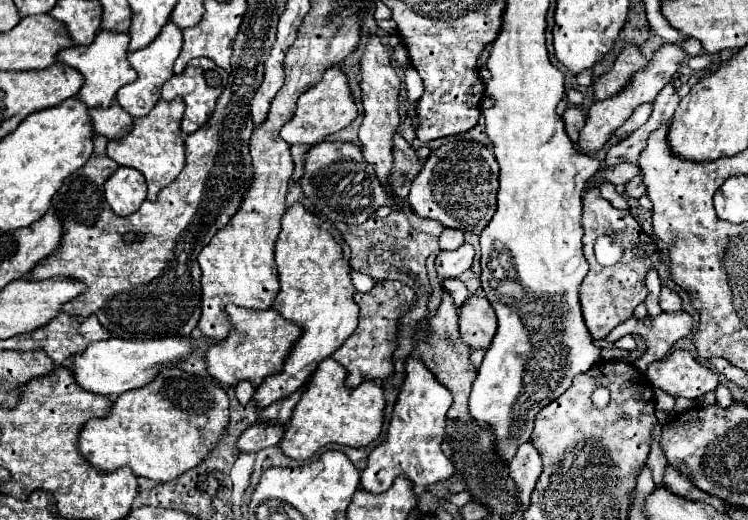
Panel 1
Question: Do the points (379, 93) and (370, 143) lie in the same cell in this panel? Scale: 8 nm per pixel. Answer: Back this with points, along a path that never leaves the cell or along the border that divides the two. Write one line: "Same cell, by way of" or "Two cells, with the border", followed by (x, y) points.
Same cell, by way of (374, 98)

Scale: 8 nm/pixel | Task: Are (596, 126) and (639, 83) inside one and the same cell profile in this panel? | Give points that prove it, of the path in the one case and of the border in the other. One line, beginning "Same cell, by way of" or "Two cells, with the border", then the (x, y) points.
Same cell, by way of (621, 105)

